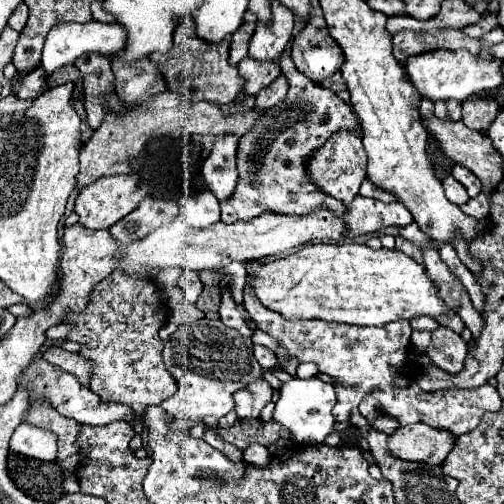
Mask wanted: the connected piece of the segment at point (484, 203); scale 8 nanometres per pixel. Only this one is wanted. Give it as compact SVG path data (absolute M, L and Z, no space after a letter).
M479 193L477 197L469 199L467 205L463 205L463 207L459 207L459 209L461 209L463 213L475 217L475 219L483 219L483 217L487 217L487 213L489 213L489 195L487 195L487 193Z

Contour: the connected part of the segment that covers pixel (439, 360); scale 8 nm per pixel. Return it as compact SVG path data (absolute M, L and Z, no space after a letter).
M437 327L431 333L431 343L425 349L425 355L433 365L445 369L447 373L459 373L467 355L467 341L449 327Z

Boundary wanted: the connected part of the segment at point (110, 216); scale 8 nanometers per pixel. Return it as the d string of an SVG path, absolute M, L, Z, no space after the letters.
M113 175L113 177L101 177L93 185L85 187L83 193L79 193L75 201L75 213L79 215L79 225L87 229L109 229L113 223L129 215L139 201L145 197L143 189L139 187L137 175Z

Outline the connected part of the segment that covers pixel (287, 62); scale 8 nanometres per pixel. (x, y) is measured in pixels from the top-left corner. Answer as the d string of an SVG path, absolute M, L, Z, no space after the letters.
M281 55L279 65L283 75L287 75L289 91L283 101L263 113L263 119L255 123L247 135L239 141L237 149L237 171L239 183L231 199L221 203L221 221L235 223L259 217L263 213L281 213L281 215L309 215L309 211L329 209L335 217L347 213L345 203L339 203L325 191L319 191L311 179L307 179L307 159L335 133L353 131L359 137L363 135L359 119L353 115L351 107L337 97L331 89L325 89L309 81L303 73L297 71L291 55Z

